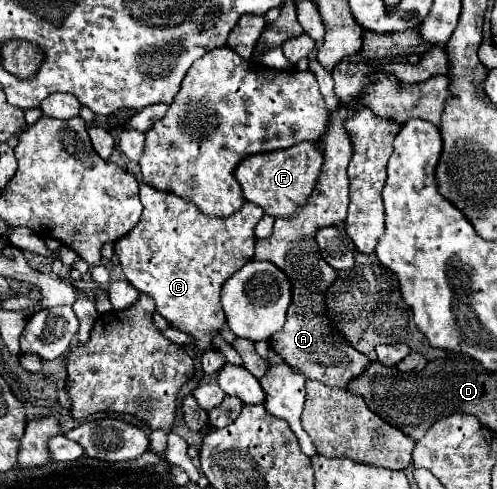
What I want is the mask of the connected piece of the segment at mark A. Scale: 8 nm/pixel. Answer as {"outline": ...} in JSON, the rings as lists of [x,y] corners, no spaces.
{"outline":[[[352,102],[348,106],[338,106],[330,114],[330,126],[326,134],[320,140],[320,152],[324,156],[322,172],[316,180],[316,186],[312,194],[308,196],[308,204],[298,208],[290,218],[276,218],[274,224],[274,236],[268,240],[256,242],[256,260],[268,260],[274,262],[278,268],[284,268],[292,280],[292,304],[288,308],[286,324],[280,332],[276,332],[270,338],[272,348],[284,356],[294,368],[300,368],[306,378],[320,380],[326,386],[332,388],[346,388],[350,380],[354,380],[368,364],[370,360],[348,346],[344,340],[340,340],[338,332],[332,330],[332,324],[324,318],[324,288],[336,280],[338,272],[324,262],[320,256],[320,250],[316,248],[314,234],[318,228],[326,224],[336,224],[336,220],[344,220],[348,212],[348,174],[346,168],[352,158],[352,142],[344,128],[344,122],[356,114],[356,108],[352,108]]]}

